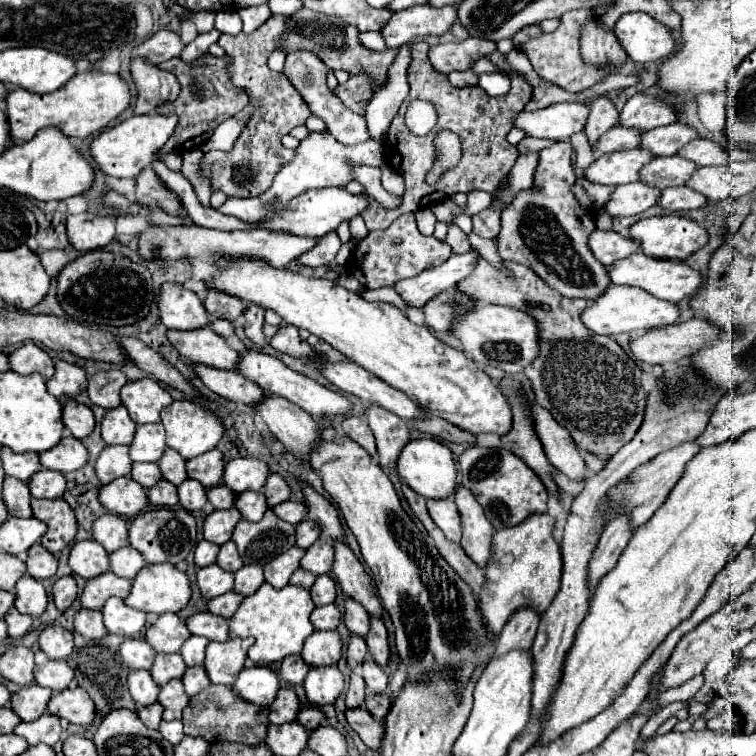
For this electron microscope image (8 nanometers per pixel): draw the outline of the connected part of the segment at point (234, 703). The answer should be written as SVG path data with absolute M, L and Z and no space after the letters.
M207 686L203 692L199 692L197 696L191 698L191 702L187 704L187 708L183 710L183 718L181 718L183 726L185 726L185 734L187 736L201 736L207 742L241 742L241 744L261 744L265 742L265 734L267 734L267 708L261 706L253 706L249 702L241 702L237 700L237 694L233 694L233 690L229 686Z

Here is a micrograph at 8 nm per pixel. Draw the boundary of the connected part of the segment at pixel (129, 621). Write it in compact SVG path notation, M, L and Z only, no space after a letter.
M113 596L103 606L103 622L109 634L133 636L145 626L145 612L129 608L121 598Z

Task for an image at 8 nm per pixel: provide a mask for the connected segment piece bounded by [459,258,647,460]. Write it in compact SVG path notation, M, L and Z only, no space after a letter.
M481 258L475 272L459 282L459 290L475 300L505 304L537 318L541 326L539 356L533 366L525 368L537 406L549 410L553 418L569 430L581 452L609 460L643 424L647 398L641 384L643 370L613 338L599 336L583 326L581 312L587 308L587 300L571 300L557 294L527 266L513 262L505 262L505 266L511 270L511 278Z

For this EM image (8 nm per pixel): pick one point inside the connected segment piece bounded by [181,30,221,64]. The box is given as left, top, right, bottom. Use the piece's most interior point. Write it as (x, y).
(194, 51)

